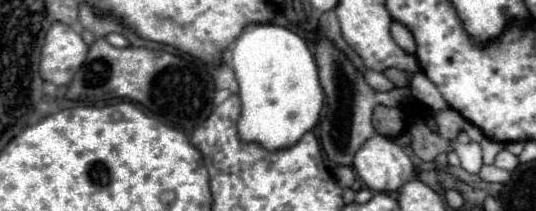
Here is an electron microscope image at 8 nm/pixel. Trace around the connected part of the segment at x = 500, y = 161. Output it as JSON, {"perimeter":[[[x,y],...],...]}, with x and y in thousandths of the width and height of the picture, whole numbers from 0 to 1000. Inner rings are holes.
{"perimeter":[[[942,701],[925,739],[922,777],[931,796],[955,815],[966,787],[968,763],[965,739]]]}

